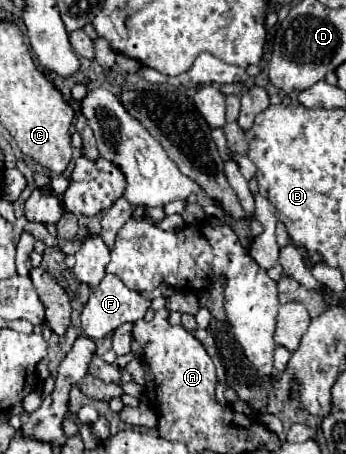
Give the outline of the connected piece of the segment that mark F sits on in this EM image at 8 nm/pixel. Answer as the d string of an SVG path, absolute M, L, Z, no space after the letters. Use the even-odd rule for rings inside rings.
M106 275L100 285L92 287L90 299L82 309L82 327L84 333L92 339L100 339L104 335L108 335L110 331L114 331L116 327L120 327L122 323L134 323L138 319L144 317L144 313L148 311L150 301L146 297L142 297L140 293L128 289L116 275Z

